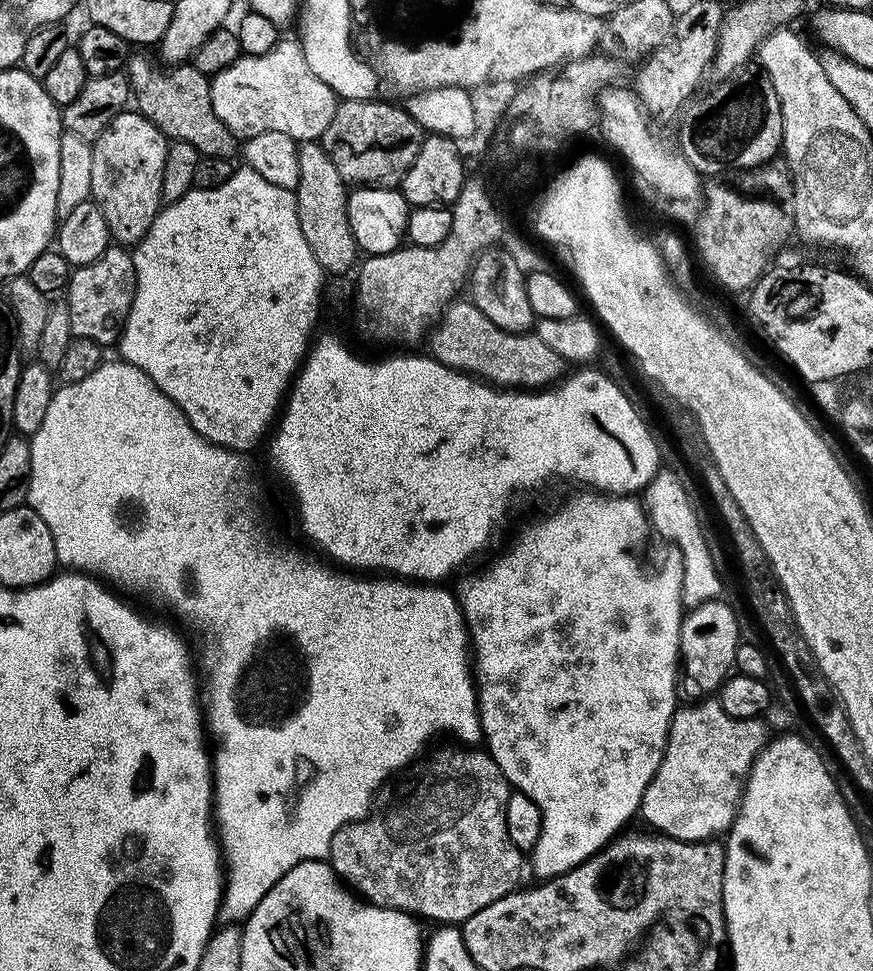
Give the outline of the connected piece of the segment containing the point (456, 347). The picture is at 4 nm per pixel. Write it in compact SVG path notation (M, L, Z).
M457 298L444 309L438 323L431 329L426 344L432 347L430 355L439 364L466 372L505 390L543 390L555 385L566 372L566 361L554 354L554 350L542 342L542 338L527 332L507 332L494 326L494 322L490 322L490 318L486 318L486 314L482 314L482 310L478 310L478 306L468 298Z

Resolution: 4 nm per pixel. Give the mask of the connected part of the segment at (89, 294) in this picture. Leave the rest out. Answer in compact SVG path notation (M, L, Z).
M110 246L94 262L71 269L66 289L66 303L70 310L70 330L73 337L93 340L101 346L115 345L130 314L136 289L136 271L132 252L124 246Z

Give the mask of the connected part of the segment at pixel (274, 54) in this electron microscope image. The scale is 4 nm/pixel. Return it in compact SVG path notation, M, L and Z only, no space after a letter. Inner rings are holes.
M281 39L280 43L261 56L241 55L226 70L219 72L217 76L211 77L212 105L214 114L223 122L229 130L235 132L237 137L247 138L254 132L265 132L266 130L278 130L278 134L290 134L294 142L305 140L319 141L323 137L326 126L330 126L330 118L334 118L338 97L336 93L306 66L304 52L300 49L295 39Z

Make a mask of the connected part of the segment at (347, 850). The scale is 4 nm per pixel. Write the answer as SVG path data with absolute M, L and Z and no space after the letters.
M456 746L453 752L436 752L429 760L423 760L413 763L403 775L393 779L379 793L374 807L365 819L355 820L337 830L330 842L327 859L335 872L340 875L341 880L349 888L359 893L368 903L410 912L425 921L427 921L426 919L440 920L436 922L444 926L460 926L463 925L466 918L470 918L470 914L478 914L478 910L482 910L482 906L490 906L490 902L498 902L498 898L502 898L506 893L517 891L518 885L521 883L521 881L519 882L520 867L523 864L525 867L526 860L520 848L514 846L514 842L510 842L510 834L506 831L506 802L510 785L502 774L498 762L494 762L494 758L489 756L487 751L476 746Z

